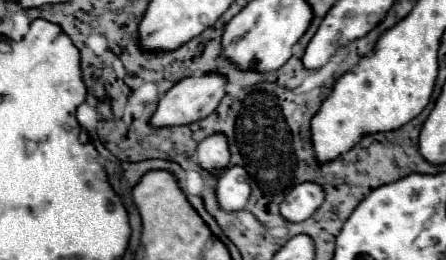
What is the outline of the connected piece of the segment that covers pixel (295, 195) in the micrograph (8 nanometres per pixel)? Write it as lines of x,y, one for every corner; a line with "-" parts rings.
297,185
285,195
279,213
285,221
299,223
309,219
321,203
323,203
323,189
319,189
319,185

